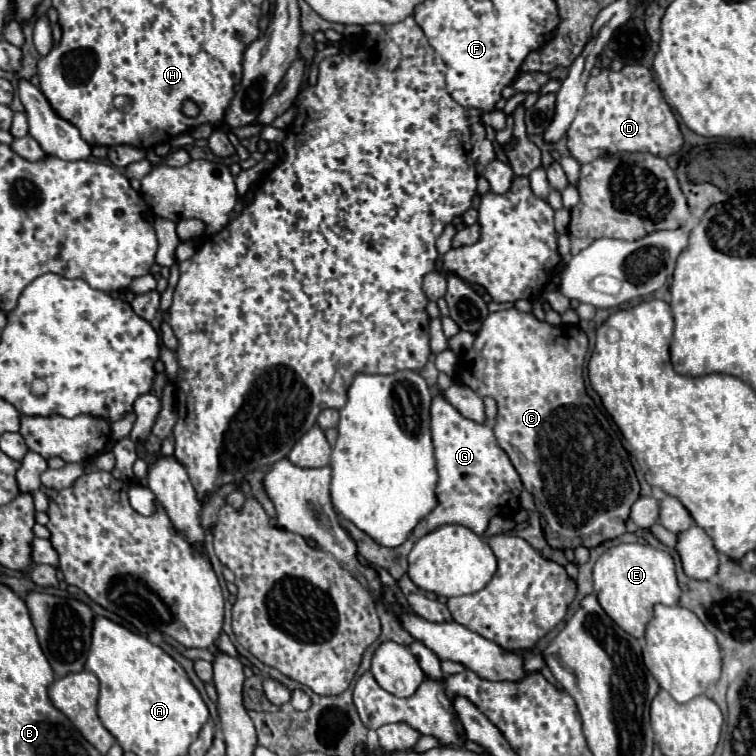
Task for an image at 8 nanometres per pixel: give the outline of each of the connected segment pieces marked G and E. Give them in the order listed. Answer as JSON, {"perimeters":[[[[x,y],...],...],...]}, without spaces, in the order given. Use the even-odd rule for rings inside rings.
{"perimeters":[[[[437,395],[431,405],[431,437],[439,473],[435,489],[437,507],[417,523],[417,529],[413,529],[415,539],[447,523],[457,523],[469,527],[477,535],[485,535],[491,517],[497,513],[511,517],[519,511],[523,483],[507,453],[497,445],[491,427],[463,417],[443,395]]],[[[621,543],[615,545],[611,549],[607,549],[593,567],[593,588],[601,607],[605,609],[605,613],[621,627],[625,629],[629,635],[633,637],[643,637],[645,635],[645,625],[651,619],[653,613],[653,605],[655,603],[663,603],[663,605],[677,605],[679,597],[681,597],[681,589],[677,585],[677,577],[675,577],[675,563],[673,557],[667,551],[659,551],[653,549],[649,545],[643,543]]]]}

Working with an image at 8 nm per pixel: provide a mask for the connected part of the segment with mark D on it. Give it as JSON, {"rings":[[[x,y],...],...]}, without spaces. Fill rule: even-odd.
{"rings":[[[625,65],[621,71],[601,69],[597,77],[589,77],[577,117],[567,131],[567,149],[581,165],[619,151],[669,157],[679,151],[681,145],[683,135],[679,131],[679,123],[671,107],[665,103],[659,87],[653,83],[651,71],[643,65]],[[653,109],[663,113],[661,121],[653,121]]]}

